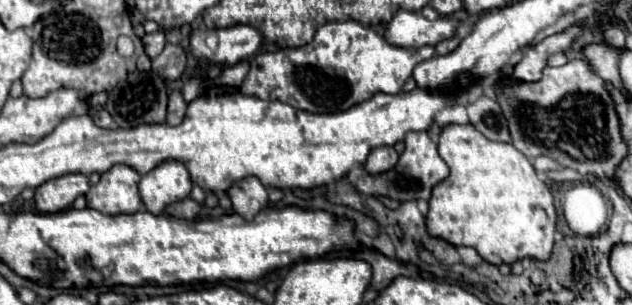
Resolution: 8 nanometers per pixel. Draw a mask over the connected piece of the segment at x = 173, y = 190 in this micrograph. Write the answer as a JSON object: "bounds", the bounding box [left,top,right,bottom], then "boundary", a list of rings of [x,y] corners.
{"bounds":[139,161,191,213],"boundary":[[[165,161],[139,181],[139,195],[149,213],[163,213],[169,203],[189,197],[191,181],[183,163]]]}

